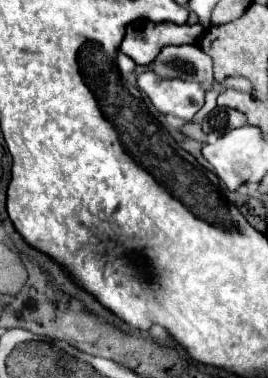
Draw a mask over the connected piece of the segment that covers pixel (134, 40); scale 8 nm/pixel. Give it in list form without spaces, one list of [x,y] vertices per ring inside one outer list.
[[[137,22],[143,24],[135,28],[133,24],[127,26],[127,34],[121,42],[121,52],[129,56],[135,64],[149,64],[163,46],[167,44],[193,44],[203,34],[201,24],[193,26],[177,26],[171,22],[153,24],[153,22]]]

